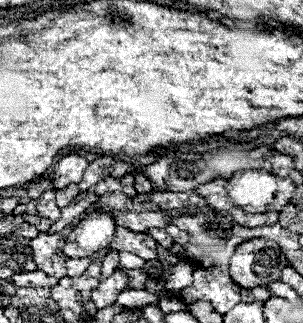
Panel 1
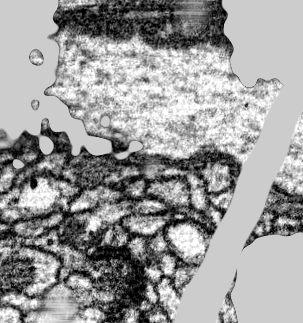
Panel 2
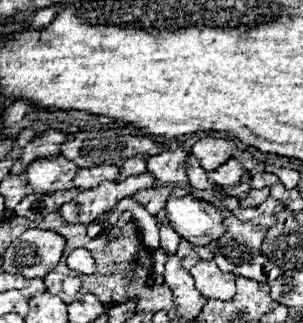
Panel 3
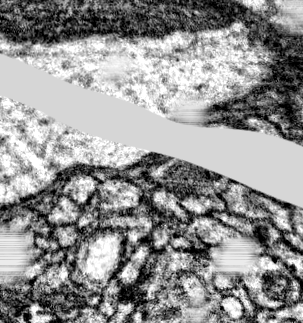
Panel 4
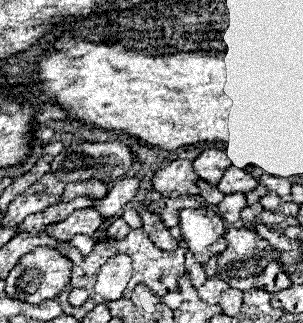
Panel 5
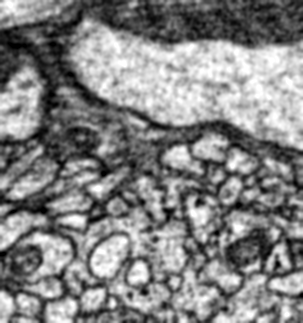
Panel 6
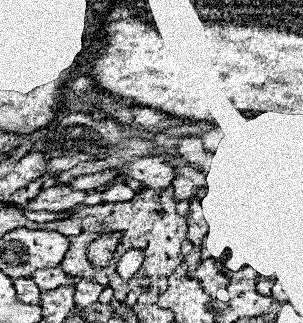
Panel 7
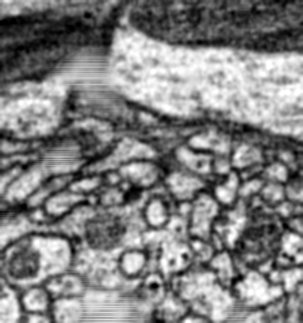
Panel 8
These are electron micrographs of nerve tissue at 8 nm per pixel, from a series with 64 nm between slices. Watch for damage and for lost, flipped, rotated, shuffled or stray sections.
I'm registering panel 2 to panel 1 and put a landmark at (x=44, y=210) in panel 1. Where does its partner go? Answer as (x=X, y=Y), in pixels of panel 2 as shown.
(x=269, y=229)

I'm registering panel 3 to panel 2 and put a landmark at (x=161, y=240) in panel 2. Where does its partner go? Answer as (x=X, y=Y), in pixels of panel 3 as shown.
(x=163, y=219)

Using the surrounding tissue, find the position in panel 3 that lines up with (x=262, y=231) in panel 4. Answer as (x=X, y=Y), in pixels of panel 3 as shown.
(x=37, y=205)

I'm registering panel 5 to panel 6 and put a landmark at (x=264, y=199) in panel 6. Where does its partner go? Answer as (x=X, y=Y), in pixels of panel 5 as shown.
(x=264, y=214)

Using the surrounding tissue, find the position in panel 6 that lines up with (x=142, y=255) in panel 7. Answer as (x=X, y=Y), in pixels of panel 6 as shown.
(x=146, y=258)

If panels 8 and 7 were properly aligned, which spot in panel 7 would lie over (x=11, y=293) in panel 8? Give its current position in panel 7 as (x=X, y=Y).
(x=7, y=281)

